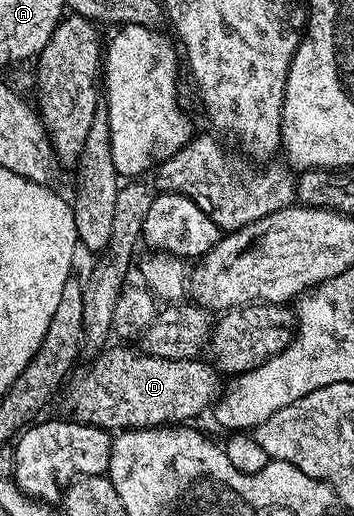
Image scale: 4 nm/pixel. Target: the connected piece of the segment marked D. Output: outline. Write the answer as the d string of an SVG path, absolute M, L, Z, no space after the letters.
M109 346L90 361L89 368L78 367L71 372L63 390L65 404L71 410L70 415L78 423L91 424L98 429L109 428L111 432L189 422L192 421L189 419L199 415L204 409L206 411L216 401L221 388L220 373L212 363L203 361L199 358L160 359L158 356L149 356L136 349L133 351L119 346L115 348Z

